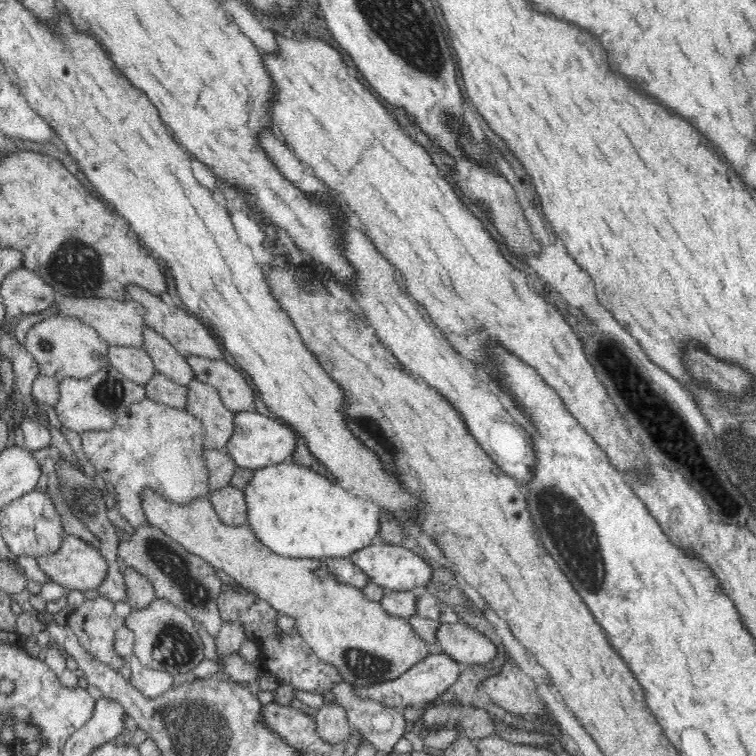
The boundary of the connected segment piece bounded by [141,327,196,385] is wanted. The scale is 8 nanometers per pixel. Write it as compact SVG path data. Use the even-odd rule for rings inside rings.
M150 327L142 332L141 346L149 354L156 372L166 375L172 382L185 385L196 379L185 355L180 354L168 340Z

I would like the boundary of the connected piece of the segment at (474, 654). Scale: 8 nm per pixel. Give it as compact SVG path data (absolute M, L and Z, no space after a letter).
M442 622L436 630L436 642L442 653L453 658L462 667L490 663L498 654L490 639L462 622Z

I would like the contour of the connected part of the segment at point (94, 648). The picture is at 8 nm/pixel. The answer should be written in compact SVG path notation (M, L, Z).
M100 594L93 599L85 598L80 608L69 613L67 625L76 633L82 647L99 661L106 661L116 670L127 664L127 659L113 651L119 626L115 604L110 599Z

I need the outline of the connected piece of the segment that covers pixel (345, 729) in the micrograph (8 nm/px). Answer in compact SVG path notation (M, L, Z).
M336 701L326 702L313 714L318 736L328 744L344 746L353 738L353 730L349 726L345 708Z

